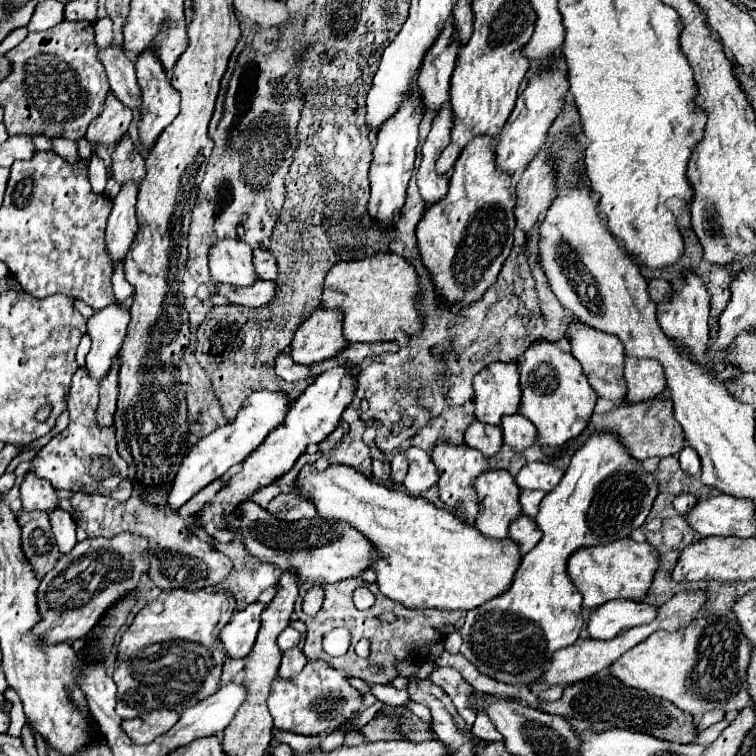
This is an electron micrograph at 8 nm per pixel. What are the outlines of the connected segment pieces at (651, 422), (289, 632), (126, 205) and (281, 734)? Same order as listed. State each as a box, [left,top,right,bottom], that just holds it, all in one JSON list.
[[569,397,685,461],[277,627,301,651],[105,183,137,265],[272,730,321,754]]

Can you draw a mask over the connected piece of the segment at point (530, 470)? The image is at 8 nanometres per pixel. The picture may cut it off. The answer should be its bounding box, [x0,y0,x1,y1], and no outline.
[515,461,563,493]

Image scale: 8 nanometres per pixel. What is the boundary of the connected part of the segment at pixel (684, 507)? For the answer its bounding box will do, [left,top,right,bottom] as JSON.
[673,493,697,515]

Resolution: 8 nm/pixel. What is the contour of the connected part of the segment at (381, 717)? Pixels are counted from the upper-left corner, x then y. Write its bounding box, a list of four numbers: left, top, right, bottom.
[361,703,407,743]

